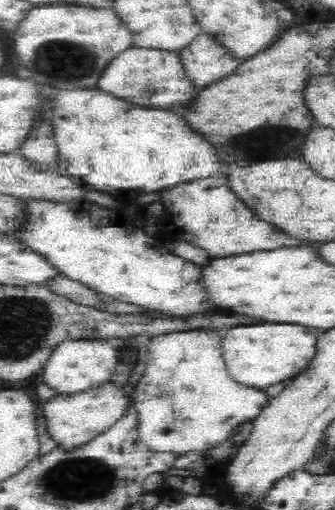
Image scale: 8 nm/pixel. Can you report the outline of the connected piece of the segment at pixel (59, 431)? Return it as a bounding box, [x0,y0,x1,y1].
[38,383,128,453]

